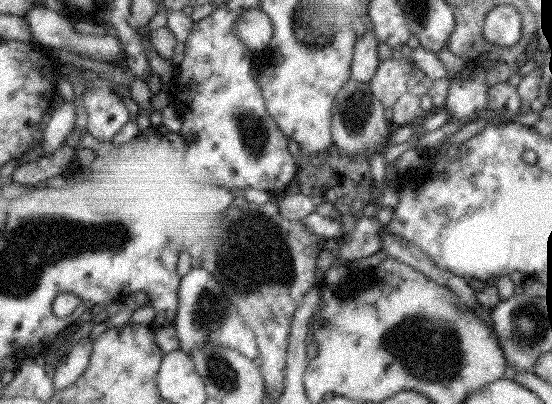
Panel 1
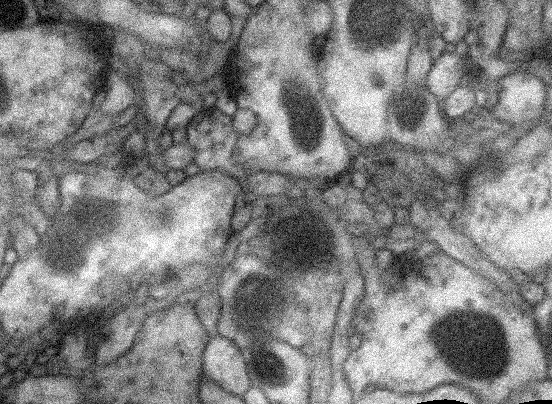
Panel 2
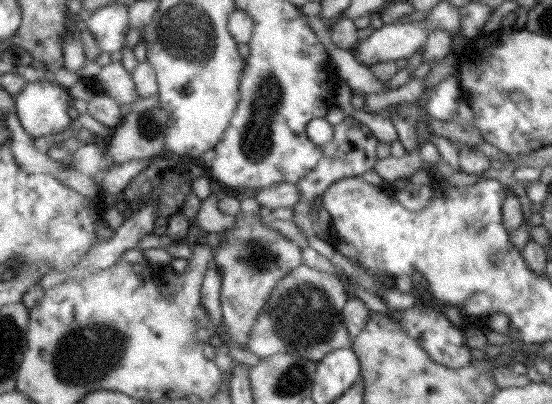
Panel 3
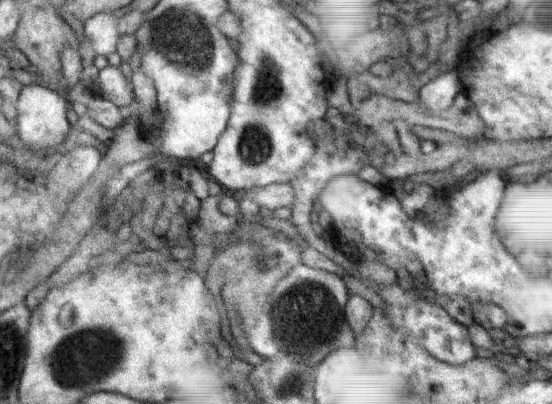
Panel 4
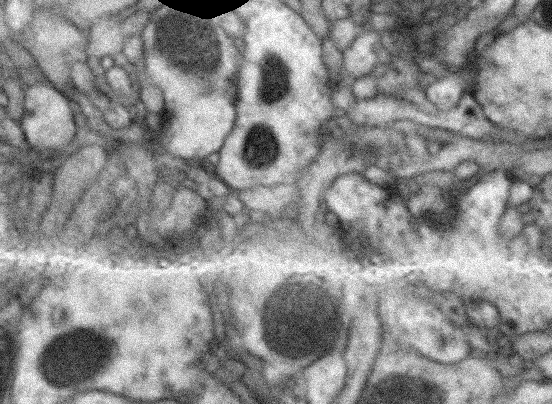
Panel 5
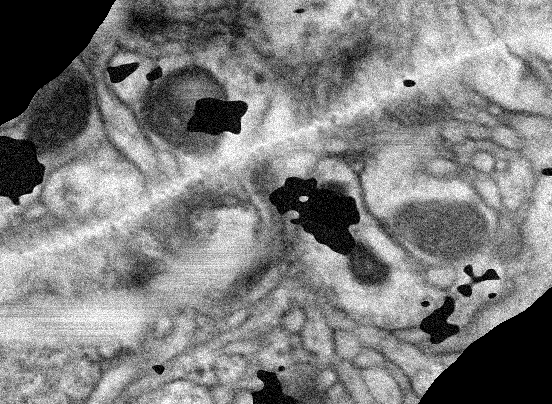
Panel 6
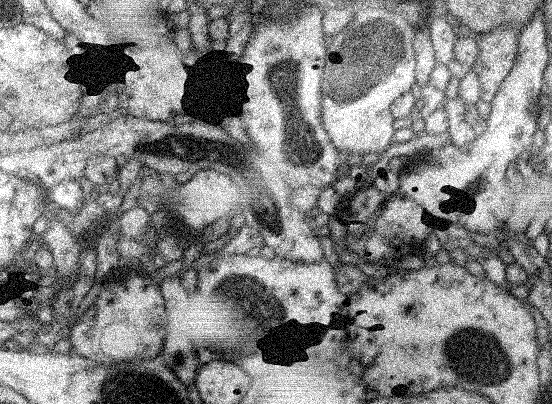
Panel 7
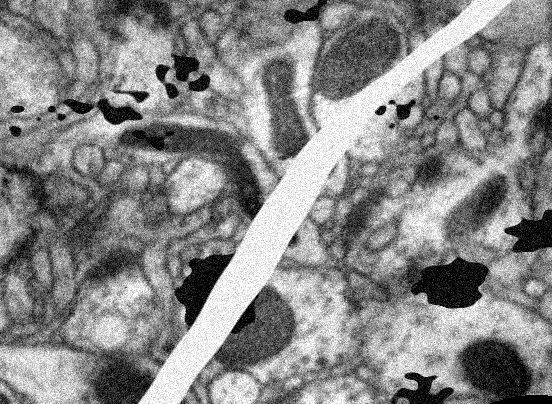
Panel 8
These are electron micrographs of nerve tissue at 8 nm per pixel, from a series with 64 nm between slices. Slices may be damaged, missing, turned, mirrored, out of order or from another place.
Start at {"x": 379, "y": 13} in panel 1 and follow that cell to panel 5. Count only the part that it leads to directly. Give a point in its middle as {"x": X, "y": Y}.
{"x": 103, "y": 39}

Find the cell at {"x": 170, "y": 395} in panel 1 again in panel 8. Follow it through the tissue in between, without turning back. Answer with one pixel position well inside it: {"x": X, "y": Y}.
{"x": 235, "y": 393}

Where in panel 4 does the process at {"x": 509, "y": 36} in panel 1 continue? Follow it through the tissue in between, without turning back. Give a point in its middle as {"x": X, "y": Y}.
{"x": 2, "y": 18}

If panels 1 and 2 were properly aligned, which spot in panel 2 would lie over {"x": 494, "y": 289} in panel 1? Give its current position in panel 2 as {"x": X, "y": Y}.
{"x": 540, "y": 287}

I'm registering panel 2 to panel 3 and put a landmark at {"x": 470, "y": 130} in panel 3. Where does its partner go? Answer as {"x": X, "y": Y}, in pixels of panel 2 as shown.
{"x": 93, "y": 120}

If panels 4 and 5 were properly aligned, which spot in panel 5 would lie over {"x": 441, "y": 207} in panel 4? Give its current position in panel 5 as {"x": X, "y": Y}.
{"x": 447, "y": 207}

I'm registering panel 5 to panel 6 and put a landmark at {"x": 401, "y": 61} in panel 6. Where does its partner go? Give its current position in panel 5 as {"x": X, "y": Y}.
{"x": 123, "y": 213}

